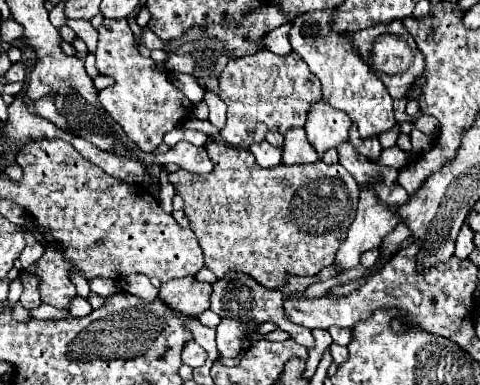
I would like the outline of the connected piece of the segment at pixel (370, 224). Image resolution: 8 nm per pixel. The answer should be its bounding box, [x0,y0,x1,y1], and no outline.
[333,190,399,278]

